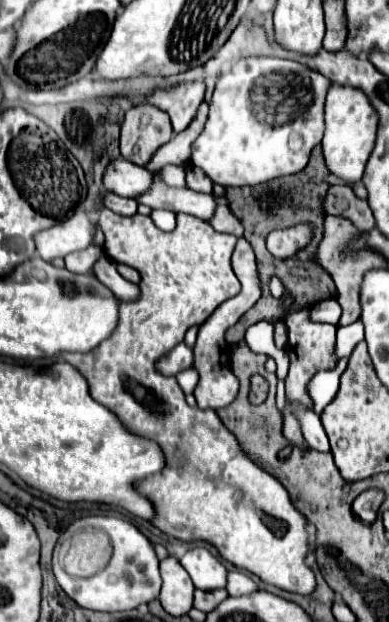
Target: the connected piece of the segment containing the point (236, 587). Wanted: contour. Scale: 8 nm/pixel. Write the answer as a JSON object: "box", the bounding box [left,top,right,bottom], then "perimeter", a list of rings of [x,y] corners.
{"box":[226,571,260,597],"perimeter":[[[232,571],[232,573],[228,573],[228,587],[226,587],[226,591],[232,597],[240,597],[240,595],[252,595],[252,593],[256,593],[260,589],[248,575]]]}

